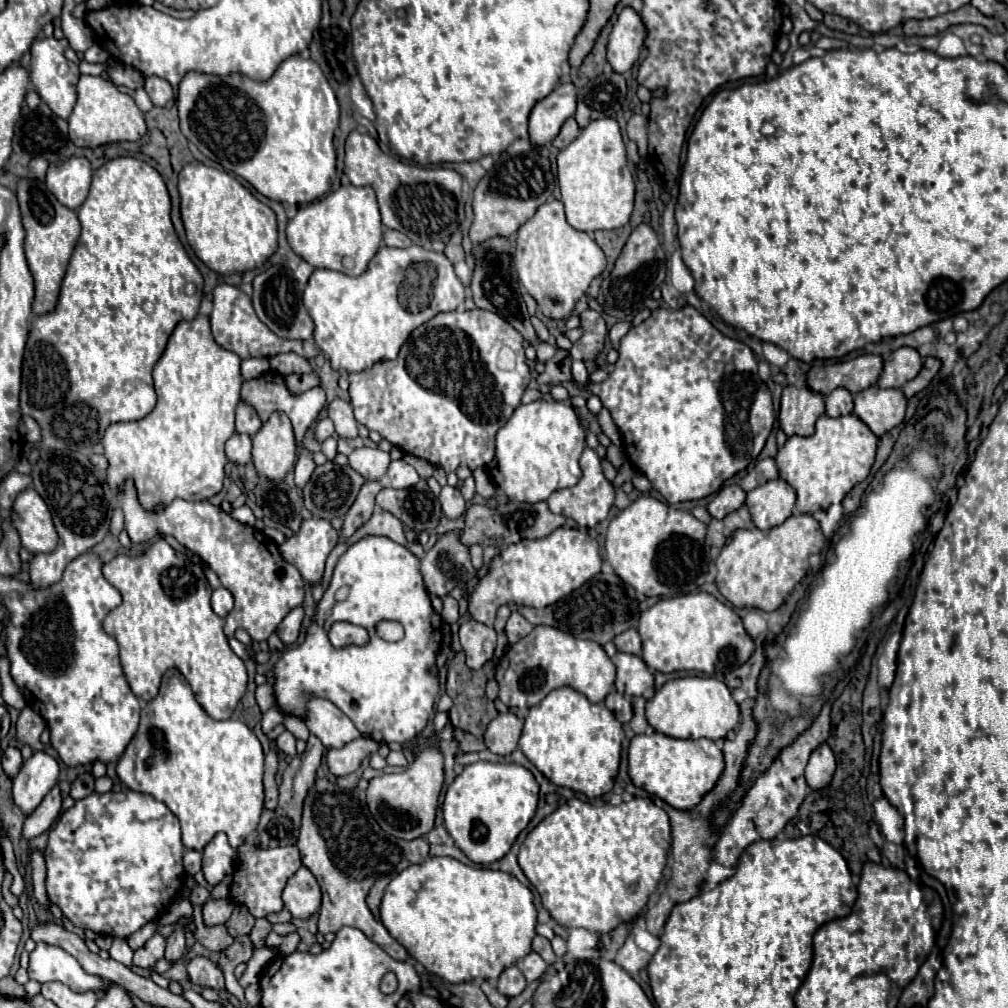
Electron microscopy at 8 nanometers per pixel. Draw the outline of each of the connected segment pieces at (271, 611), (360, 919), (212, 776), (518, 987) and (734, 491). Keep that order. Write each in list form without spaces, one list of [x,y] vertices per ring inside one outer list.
[[[127,481],[117,493],[117,499],[125,513],[127,533],[133,543],[147,543],[157,535],[173,535],[183,547],[197,553],[217,573],[221,585],[235,597],[235,607],[225,617],[227,635],[233,635],[237,629],[245,629],[253,641],[267,641],[283,617],[291,609],[303,605],[305,583],[299,571],[281,557],[277,543],[261,531],[239,523],[221,507],[215,507],[209,501],[193,503],[175,499],[163,513],[151,515],[141,509],[131,481]]]
[[[317,777],[303,803],[303,821],[299,829],[297,847],[303,865],[315,875],[323,891],[323,905],[319,911],[319,933],[337,933],[341,927],[351,925],[361,929],[393,959],[405,961],[405,947],[389,935],[379,915],[373,909],[369,911],[365,899],[367,893],[371,895],[371,889],[375,887],[375,881],[381,875],[387,877],[391,873],[407,869],[413,863],[425,861],[429,857],[429,843],[423,837],[413,841],[389,837],[371,817],[367,805],[363,809],[363,801],[357,797],[355,791],[341,789],[327,777]]]
[[[177,669],[165,673],[159,695],[143,707],[139,729],[117,763],[117,775],[131,791],[147,793],[173,811],[181,823],[181,837],[187,849],[203,851],[221,831],[227,833],[231,847],[237,849],[259,825],[263,811],[263,749],[259,739],[241,721],[211,719]]]
[[[513,965],[501,973],[501,977],[497,981],[497,991],[503,993],[505,997],[517,997],[525,989],[525,985],[527,985],[527,981],[525,981],[523,973],[519,971],[519,967]]]
[[[731,483],[731,485],[725,485],[715,495],[715,499],[707,505],[707,511],[709,511],[711,517],[721,519],[721,517],[733,513],[735,509],[739,509],[743,503],[745,503],[745,491],[739,485]]]

